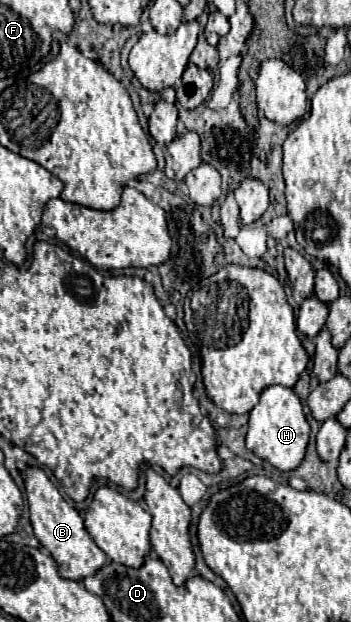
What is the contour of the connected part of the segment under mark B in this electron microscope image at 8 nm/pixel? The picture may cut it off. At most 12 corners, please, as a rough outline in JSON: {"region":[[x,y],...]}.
{"region":[[39,467],[23,471],[35,537],[63,579],[109,563]]}

